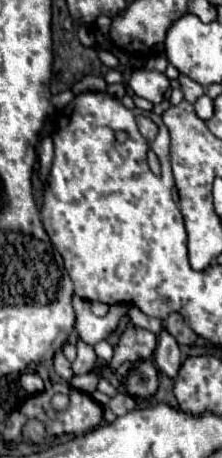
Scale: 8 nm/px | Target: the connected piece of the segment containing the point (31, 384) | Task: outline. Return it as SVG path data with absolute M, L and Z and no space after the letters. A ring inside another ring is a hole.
M24 373L19 378L19 384L24 388L30 395L34 395L42 392L44 382L37 373Z

